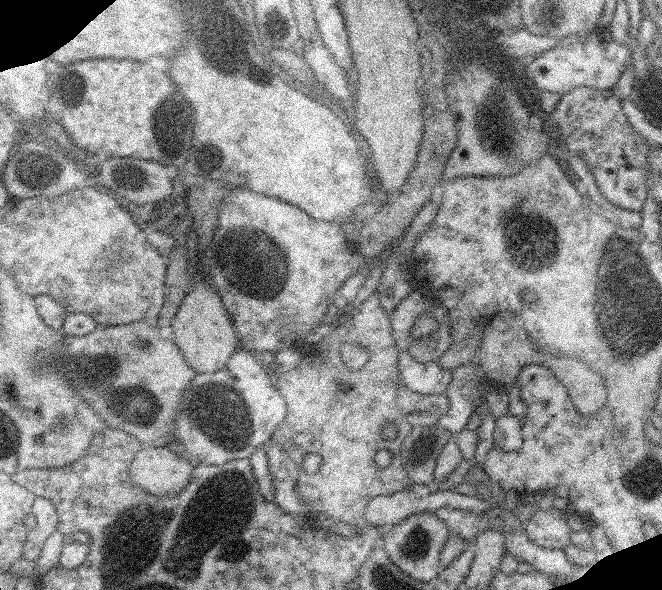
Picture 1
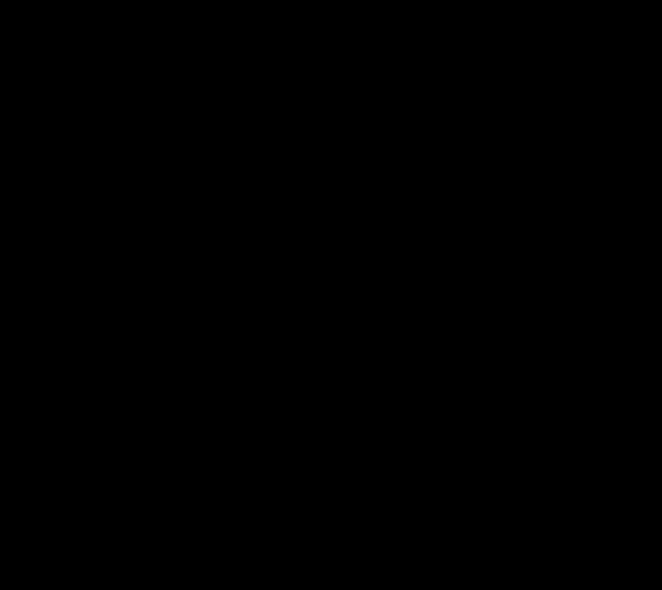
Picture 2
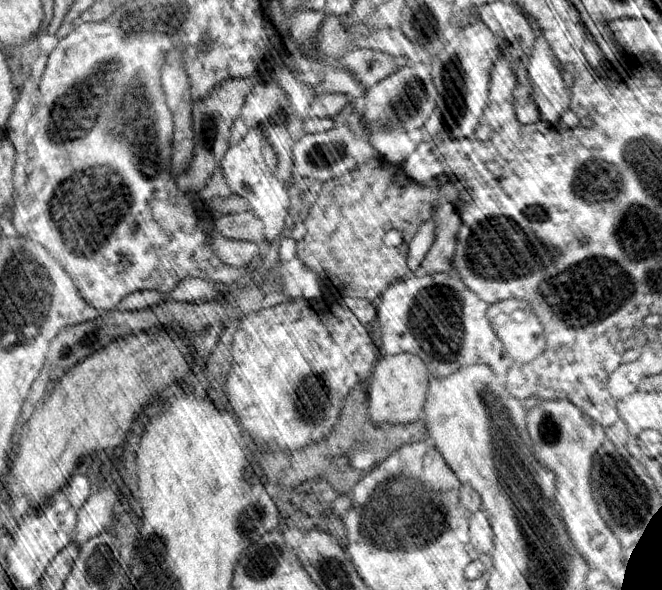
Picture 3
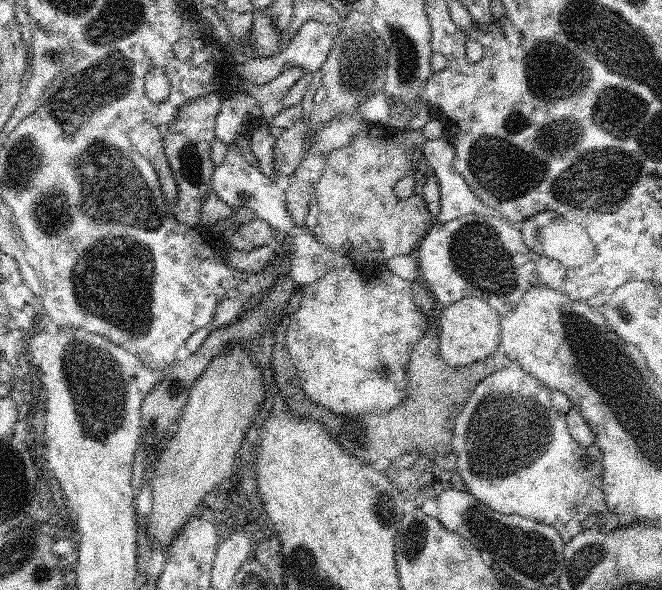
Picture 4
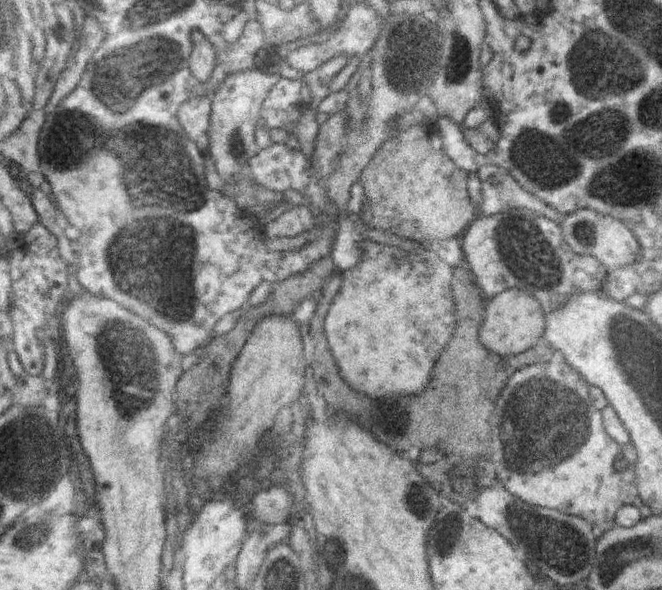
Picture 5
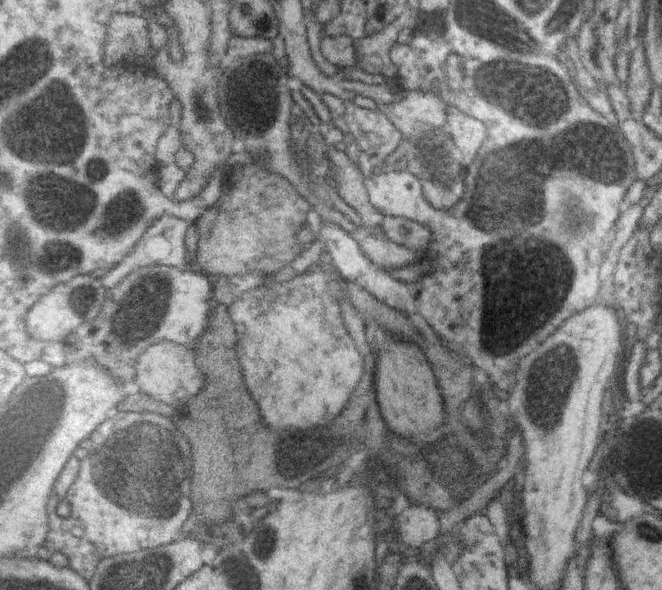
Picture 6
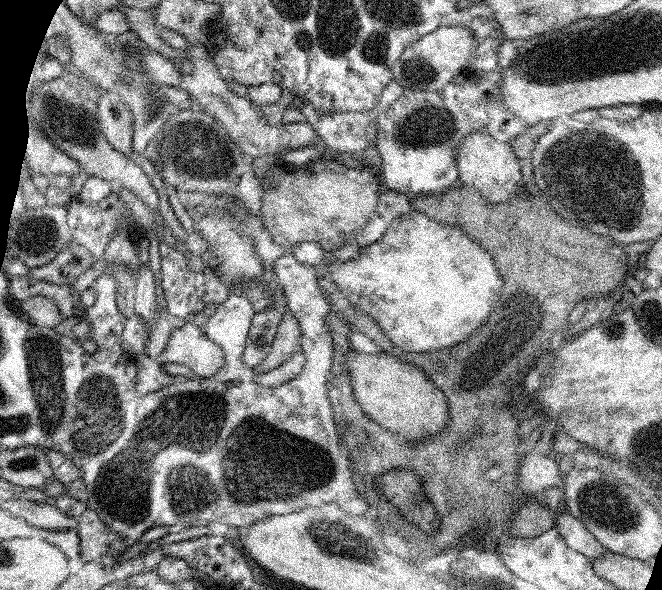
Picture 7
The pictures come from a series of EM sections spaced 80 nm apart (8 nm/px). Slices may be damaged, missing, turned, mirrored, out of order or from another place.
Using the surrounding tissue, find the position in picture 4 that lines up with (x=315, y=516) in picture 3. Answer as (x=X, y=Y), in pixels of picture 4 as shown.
(x=431, y=473)

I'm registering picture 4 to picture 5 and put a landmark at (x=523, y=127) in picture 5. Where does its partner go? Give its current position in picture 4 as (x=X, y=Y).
(x=480, y=135)

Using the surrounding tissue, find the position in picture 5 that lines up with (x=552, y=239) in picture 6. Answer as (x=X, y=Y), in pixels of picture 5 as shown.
(x=123, y=224)

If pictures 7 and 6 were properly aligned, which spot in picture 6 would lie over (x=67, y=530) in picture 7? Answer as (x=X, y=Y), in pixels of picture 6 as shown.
(x=648, y=113)

